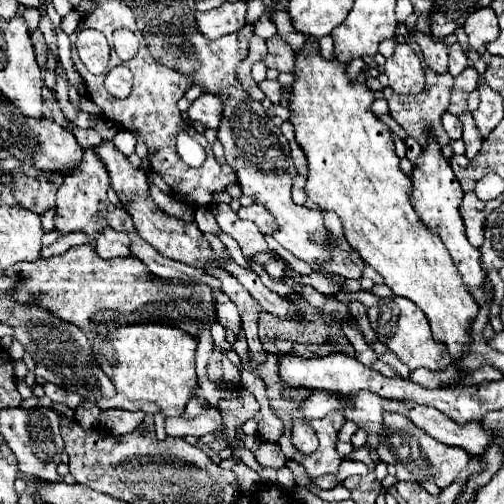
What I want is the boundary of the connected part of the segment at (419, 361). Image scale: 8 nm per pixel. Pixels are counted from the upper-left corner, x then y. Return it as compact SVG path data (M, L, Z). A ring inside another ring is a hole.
M396 295L384 297L374 307L368 307L366 313L368 313L370 325L372 325L374 333L378 335L380 343L384 343L388 349L392 349L398 355L398 359L402 363L406 363L410 369L426 367L430 371L438 371L438 369L444 369L444 367L448 367L452 363L452 357L446 351L446 347L438 345L434 341L430 325L428 325L428 319L408 299L396 297Z

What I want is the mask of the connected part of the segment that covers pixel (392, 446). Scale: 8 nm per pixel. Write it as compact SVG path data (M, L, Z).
M400 413L384 415L384 431L382 431L382 439L376 447L376 453L378 453L380 461L396 467L396 477L400 481L404 481L404 479L418 481L418 485L422 485L422 489L426 489L430 495L438 495L442 489L446 489L450 483L454 483L458 473L470 461L470 455L466 455L466 451L462 451L462 447L450 447L450 445L434 441L428 433L418 429L408 417L400 415Z

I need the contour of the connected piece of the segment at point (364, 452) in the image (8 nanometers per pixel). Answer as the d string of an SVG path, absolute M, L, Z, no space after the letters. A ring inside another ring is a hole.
M363 446L358 450L353 450L352 453L344 457L343 460L360 461L365 463L369 467L370 472L373 472L375 470L375 465L371 459L370 450L367 446Z

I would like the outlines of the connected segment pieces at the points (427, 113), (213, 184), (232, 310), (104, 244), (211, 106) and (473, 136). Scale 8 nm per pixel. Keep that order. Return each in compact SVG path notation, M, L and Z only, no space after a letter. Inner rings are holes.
M446 71L446 73L434 73L434 83L426 85L426 89L418 95L412 95L412 97L406 97L406 95L396 95L394 91L388 91L384 89L384 95L386 95L386 101L390 105L390 115L396 119L396 123L402 125L402 129L406 131L408 137L416 139L422 147L428 143L428 135L434 137L434 141L438 141L440 147L448 145L450 139L442 127L442 113L448 109L448 103L450 103L450 89L452 89L452 83L454 83L454 77Z
M144 45L140 47L140 51L134 59L122 61L122 65L130 67L132 73L134 73L132 93L126 99L116 99L110 93L104 93L104 95L96 93L96 95L88 95L90 101L94 101L104 111L104 119L108 119L108 121L116 123L118 127L130 131L132 135L136 133L146 143L152 171L158 173L170 185L172 191L176 191L180 197L186 197L186 201L190 201L192 205L204 205L204 207L210 205L210 201L212 201L210 197L212 197L214 191L226 191L228 183L236 183L236 173L228 165L220 165L214 159L212 147L204 139L204 135L198 135L180 117L180 111L178 111L176 103L184 95L184 91L192 85L190 79L186 79L178 71L170 71L168 67L158 65L150 57L148 49ZM180 131L186 131L188 135L192 135L206 149L208 157L206 157L206 163L200 169L192 169L180 159L180 155L176 151L176 137L178 137Z
M214 289L214 299L218 303L216 307L216 313L218 313L218 321L224 329L228 331L234 331L234 335L238 335L242 331L242 321L240 321L240 315L238 315L238 309L234 307L234 303L222 295L220 289Z
M108 227L96 241L94 249L102 259L110 257L126 257L130 255L130 235L126 231L116 231Z
M208 93L200 95L196 101L192 101L186 115L192 121L202 123L206 129L216 129L220 123L220 117L222 117L222 101Z
M470 113L462 115L460 121L462 121L462 125L464 125L464 135L462 135L462 141L464 141L464 145L466 145L466 153L464 153L464 155L466 155L468 159L472 159L472 157L478 153L480 145L482 145L482 137L480 137L480 133L478 133L478 129L476 129L474 119L472 119Z

